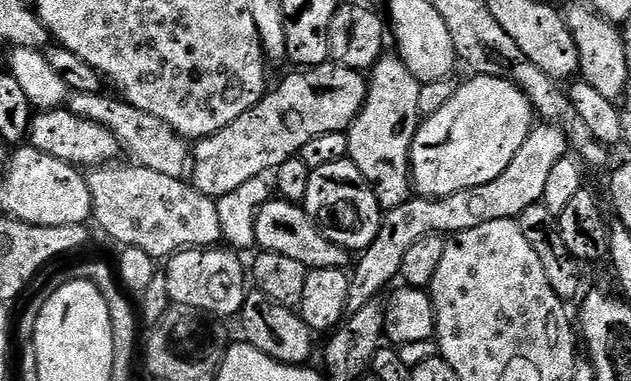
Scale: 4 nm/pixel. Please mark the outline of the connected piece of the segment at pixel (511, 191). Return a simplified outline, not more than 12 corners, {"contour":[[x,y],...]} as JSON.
{"contour":[[540,122],[510,166],[449,196],[413,195],[383,213],[350,272],[348,312],[399,277],[418,238],[516,220],[541,203],[569,155]]}

